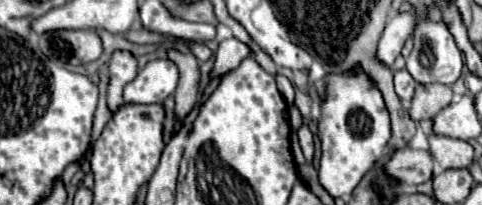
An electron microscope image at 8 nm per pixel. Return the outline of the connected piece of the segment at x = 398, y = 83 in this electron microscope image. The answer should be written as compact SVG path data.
M403 68L399 72L395 72L395 92L399 94L399 98L409 104L411 98L413 98L413 92L415 92L415 86L417 82L411 78L411 74Z

